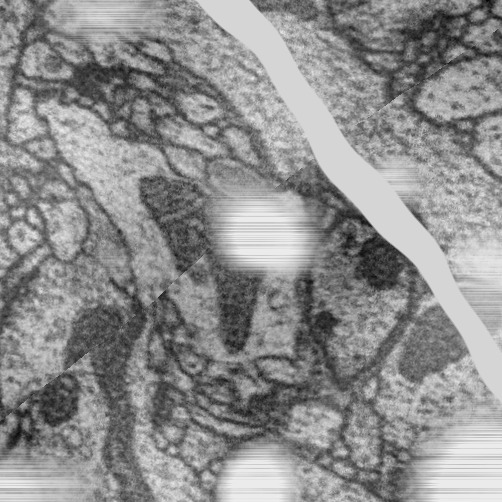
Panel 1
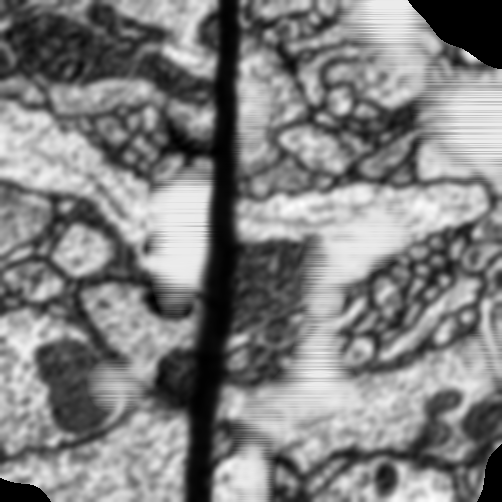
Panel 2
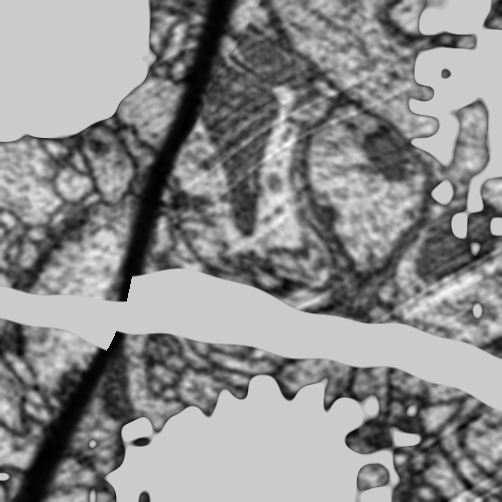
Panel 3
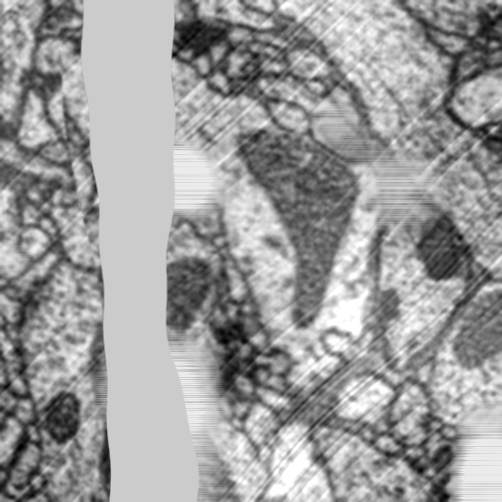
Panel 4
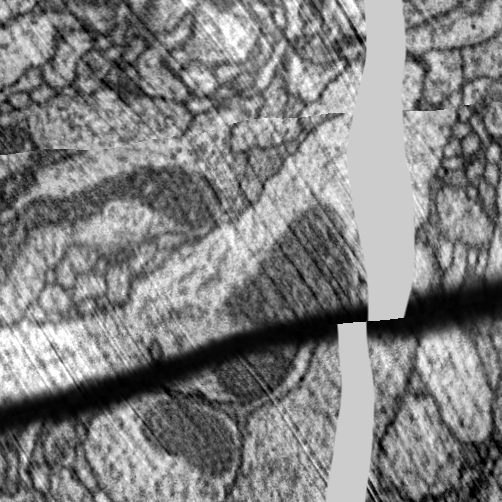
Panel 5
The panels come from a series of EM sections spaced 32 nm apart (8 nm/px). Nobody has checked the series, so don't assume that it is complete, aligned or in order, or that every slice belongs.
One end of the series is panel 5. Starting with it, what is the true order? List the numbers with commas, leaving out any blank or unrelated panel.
5, 2, 4, 1, 3

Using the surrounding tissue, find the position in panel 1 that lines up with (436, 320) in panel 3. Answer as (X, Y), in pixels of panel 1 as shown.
(420, 418)

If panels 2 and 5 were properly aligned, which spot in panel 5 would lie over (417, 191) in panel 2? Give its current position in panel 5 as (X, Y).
(315, 108)

